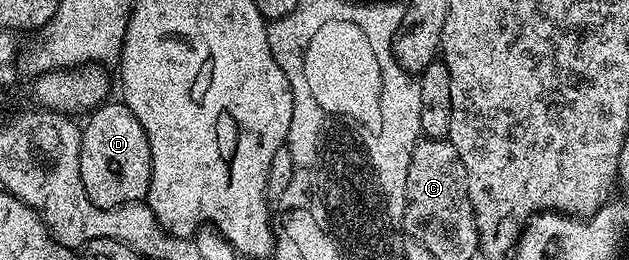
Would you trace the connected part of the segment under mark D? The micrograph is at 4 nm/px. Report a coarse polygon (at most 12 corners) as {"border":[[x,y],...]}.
{"border":[[126,104],[81,128],[81,182],[99,208],[146,201],[149,138]]}

